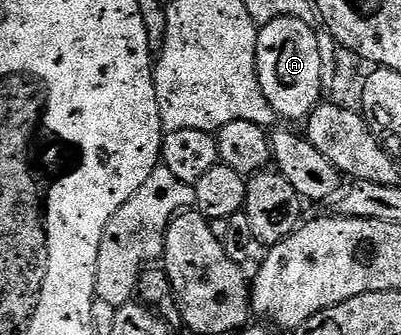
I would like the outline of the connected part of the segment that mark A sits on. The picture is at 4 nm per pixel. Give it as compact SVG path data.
M279 17L259 28L257 38L257 74L269 106L277 113L280 121L306 121L321 103L319 95L325 92L322 84L320 33L314 27L295 17Z

